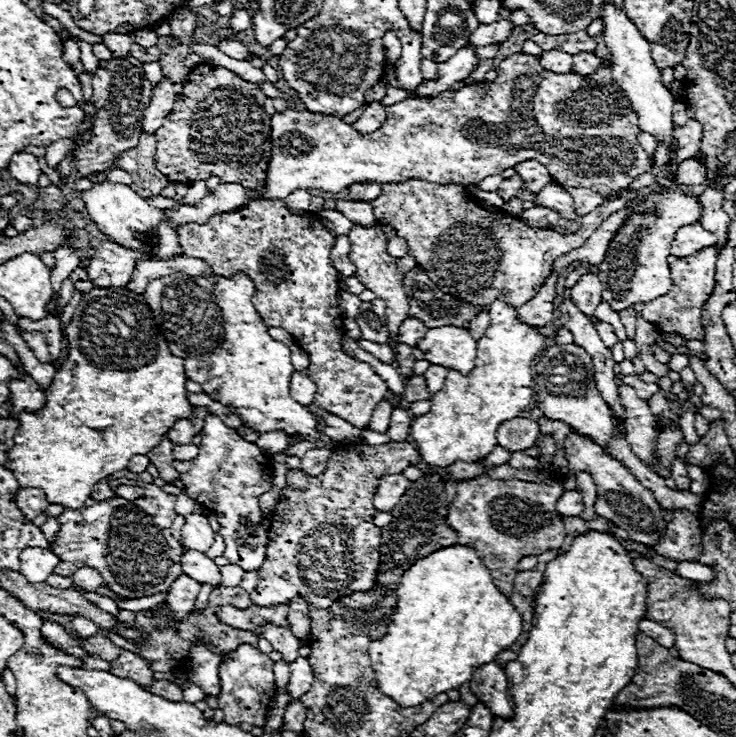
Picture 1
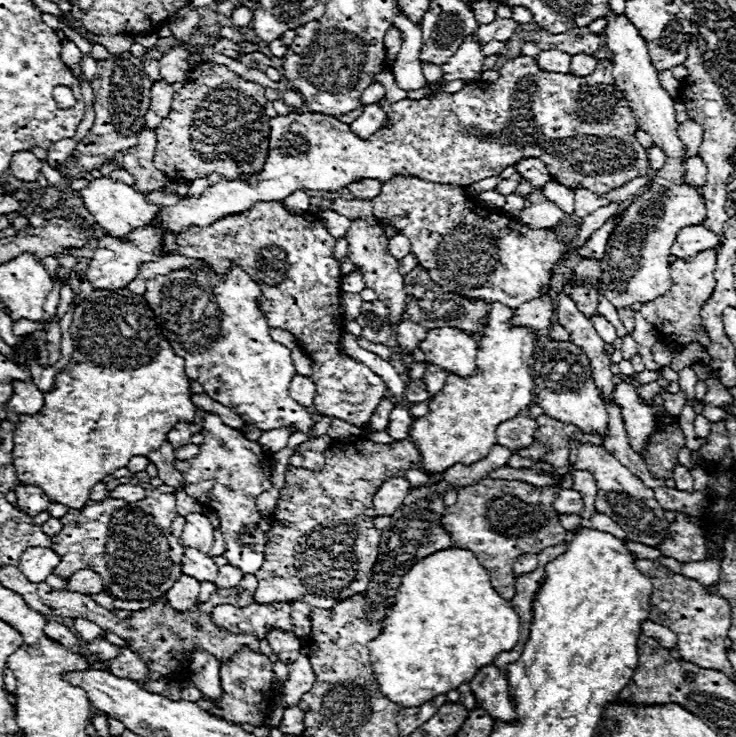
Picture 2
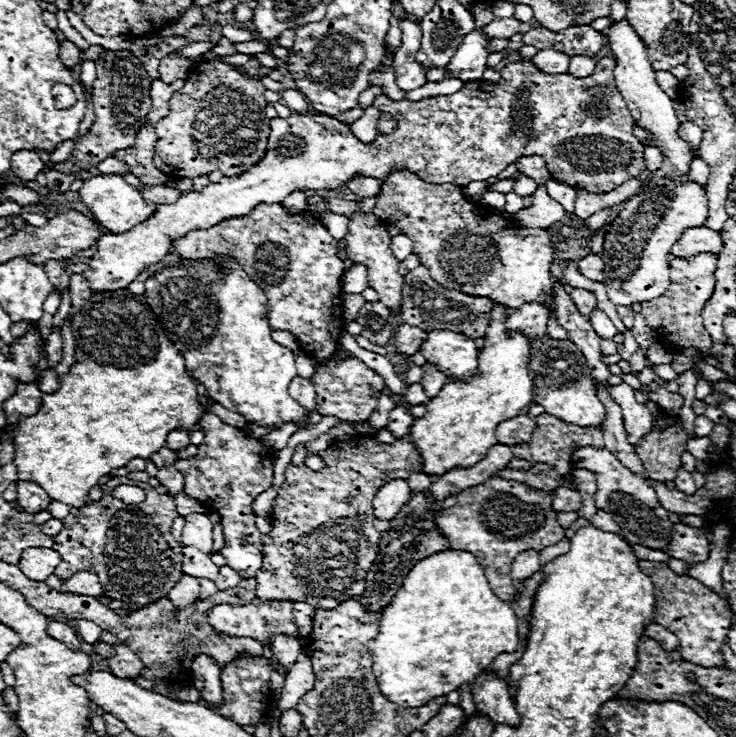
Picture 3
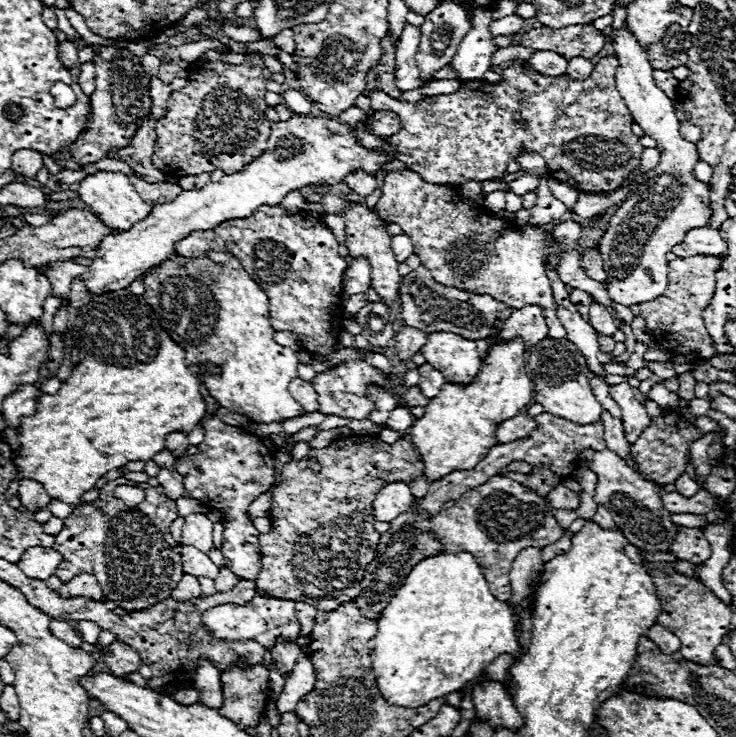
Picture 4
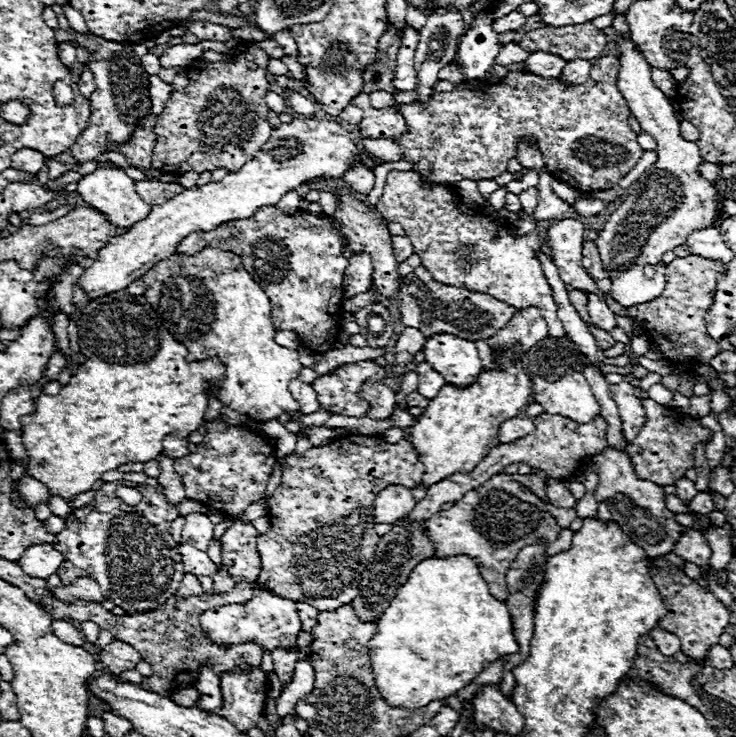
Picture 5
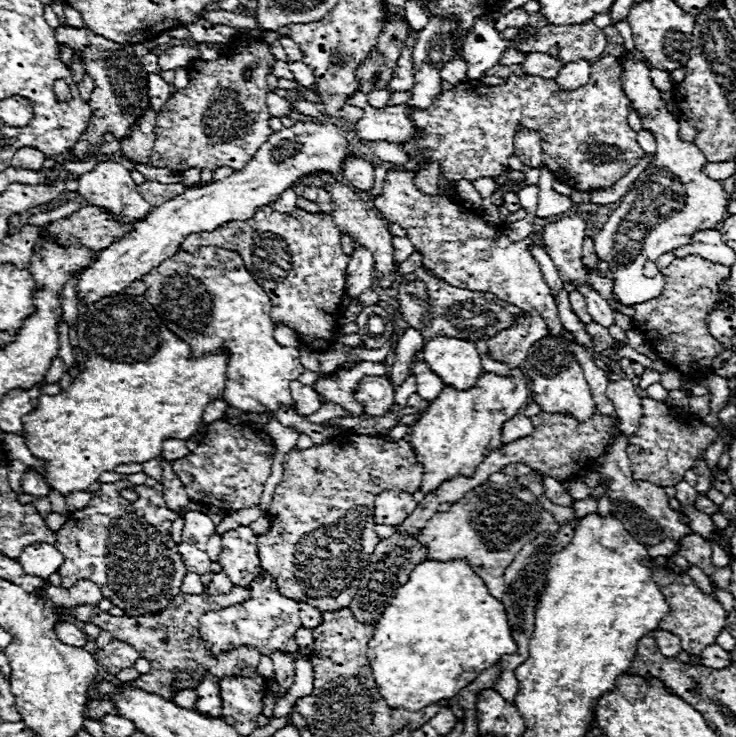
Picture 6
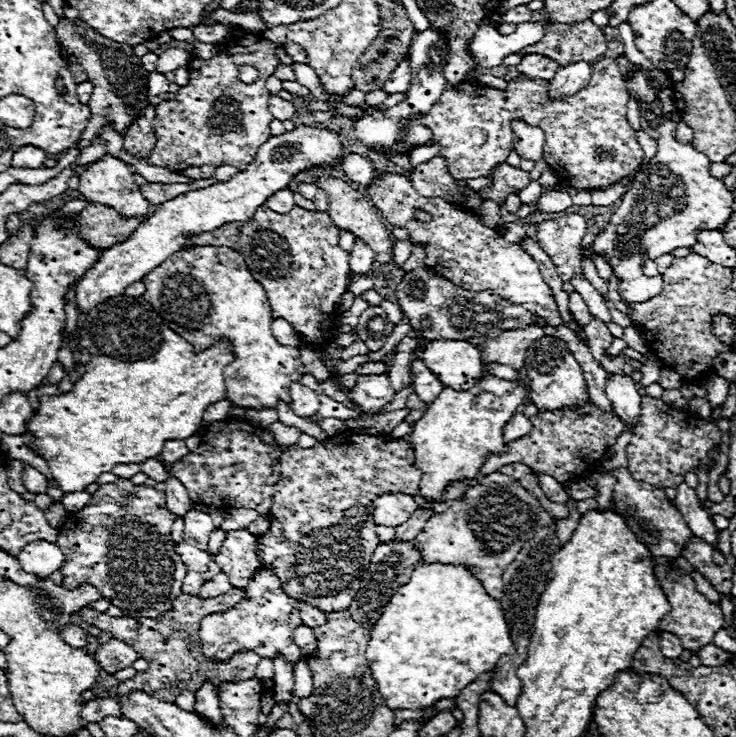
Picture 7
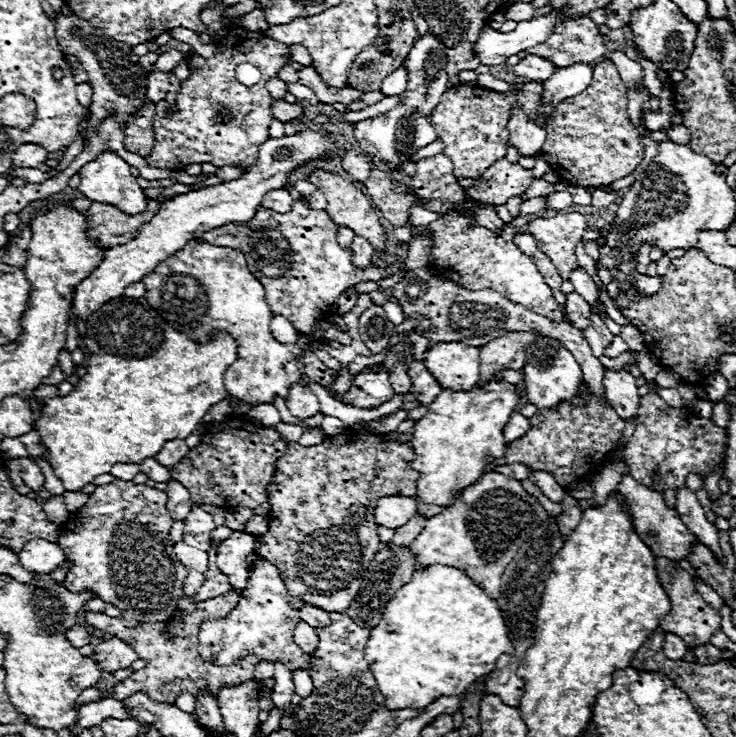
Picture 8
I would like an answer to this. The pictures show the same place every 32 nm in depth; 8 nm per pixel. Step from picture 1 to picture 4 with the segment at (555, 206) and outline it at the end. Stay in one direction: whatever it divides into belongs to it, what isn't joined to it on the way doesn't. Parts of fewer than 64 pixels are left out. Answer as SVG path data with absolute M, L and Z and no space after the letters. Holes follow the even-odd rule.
M550 178L550 180L548 180L548 188L550 188L552 196L554 196L556 200L560 200L568 210L574 208L578 192L576 192L572 186L568 186L568 184L564 184L564 182L558 182L558 180Z

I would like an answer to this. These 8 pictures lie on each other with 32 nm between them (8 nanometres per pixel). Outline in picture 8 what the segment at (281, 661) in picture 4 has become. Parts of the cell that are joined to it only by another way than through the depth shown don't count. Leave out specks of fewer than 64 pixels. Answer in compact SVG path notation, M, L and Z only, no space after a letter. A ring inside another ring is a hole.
M276 662L274 664L276 672L274 672L274 690L272 690L272 700L274 700L274 706L278 708L284 708L286 714L290 714L290 698L294 694L294 682L292 682L292 672L288 672L288 668L284 668L284 664Z

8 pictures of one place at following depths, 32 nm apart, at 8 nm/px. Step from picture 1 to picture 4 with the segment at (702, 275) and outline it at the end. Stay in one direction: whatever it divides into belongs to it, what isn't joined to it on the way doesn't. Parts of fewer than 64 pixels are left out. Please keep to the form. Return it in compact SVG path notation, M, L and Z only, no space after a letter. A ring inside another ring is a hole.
M690 256L686 260L676 258L668 264L668 290L660 298L648 304L640 304L640 316L646 320L646 326L656 334L656 342L670 356L686 354L688 350L696 352L704 360L714 356L714 342L706 332L702 312L714 296L718 266L720 260L716 256Z

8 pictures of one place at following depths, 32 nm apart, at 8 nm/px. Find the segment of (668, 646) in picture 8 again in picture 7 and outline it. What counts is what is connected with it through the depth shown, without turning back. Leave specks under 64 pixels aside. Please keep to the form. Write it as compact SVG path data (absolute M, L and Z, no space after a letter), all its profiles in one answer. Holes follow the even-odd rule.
M658 632L658 636L660 636L660 650L664 652L664 656L678 658L684 652L682 642L680 642L678 636L674 636L670 632Z

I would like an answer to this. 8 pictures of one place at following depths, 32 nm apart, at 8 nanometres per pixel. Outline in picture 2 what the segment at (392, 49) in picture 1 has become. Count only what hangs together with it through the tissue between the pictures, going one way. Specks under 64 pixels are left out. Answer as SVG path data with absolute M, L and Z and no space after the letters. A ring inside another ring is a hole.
M390 28L384 36L384 46L386 46L386 58L388 60L396 60L398 52L400 52L400 32L396 28Z

